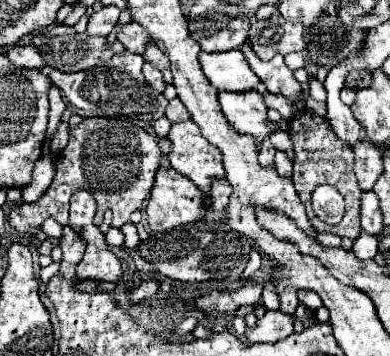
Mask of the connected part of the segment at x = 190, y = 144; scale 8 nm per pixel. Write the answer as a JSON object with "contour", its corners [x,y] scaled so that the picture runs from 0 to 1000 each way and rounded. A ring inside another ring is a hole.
{"contour":[[[474,337],[474,343],[449,343],[433,365],[433,393],[444,399],[444,421],[433,433],[433,455],[438,466],[464,483],[469,494],[479,494],[485,506],[495,506],[526,551],[536,551],[536,517],[541,500],[577,500],[572,494],[572,433],[562,433],[562,421],[551,421],[551,410],[541,410],[510,371],[510,360],[500,354],[495,337]]]}

